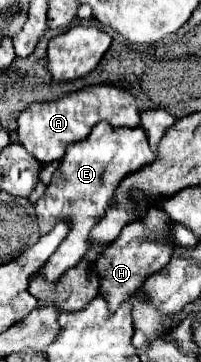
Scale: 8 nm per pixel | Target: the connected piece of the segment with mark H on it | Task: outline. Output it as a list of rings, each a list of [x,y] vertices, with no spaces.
[[[151,208],[141,220],[135,220],[133,224],[125,226],[121,230],[119,240],[115,240],[111,246],[107,246],[107,250],[103,250],[95,264],[95,270],[101,276],[99,294],[107,298],[111,310],[117,310],[119,304],[125,302],[143,284],[147,276],[159,272],[171,260],[169,254],[175,246],[171,240],[171,224],[173,220],[163,214],[163,210]]]

